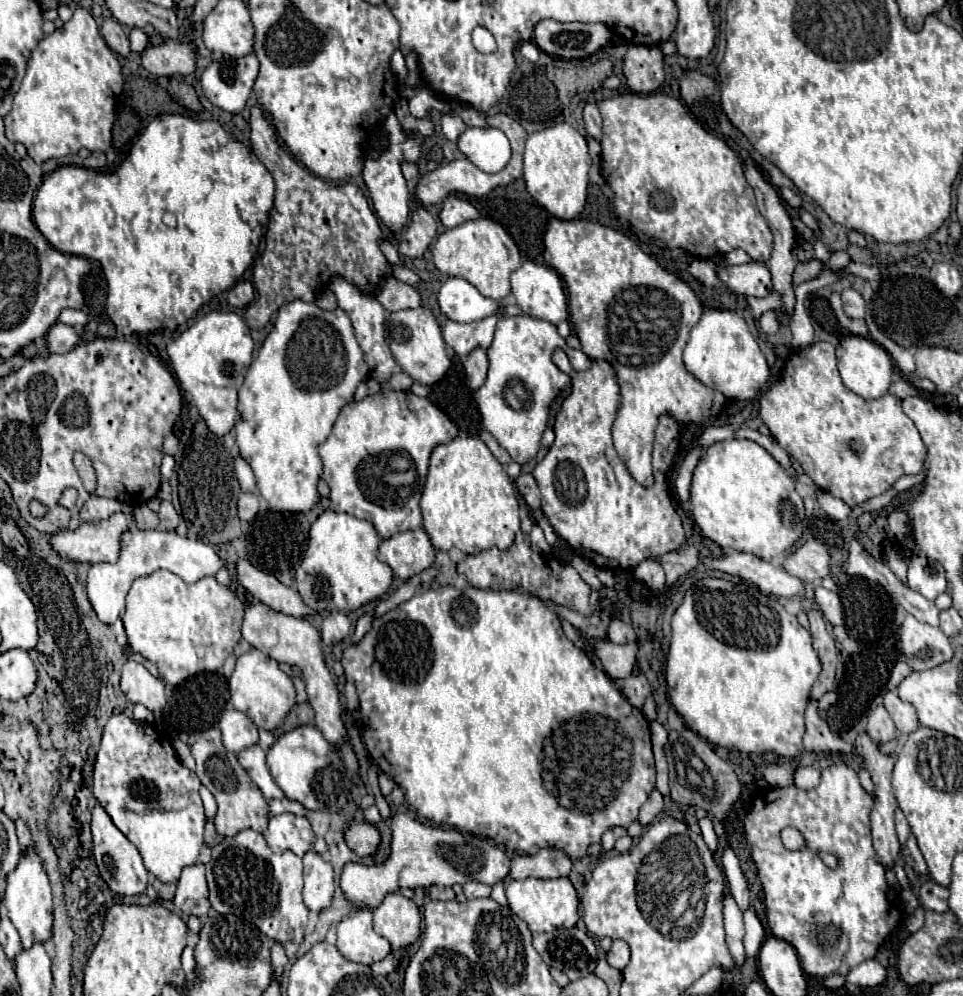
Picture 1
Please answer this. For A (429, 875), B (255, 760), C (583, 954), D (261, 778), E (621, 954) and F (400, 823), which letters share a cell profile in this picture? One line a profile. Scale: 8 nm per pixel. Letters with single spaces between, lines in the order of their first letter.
A F
B D
C
E

